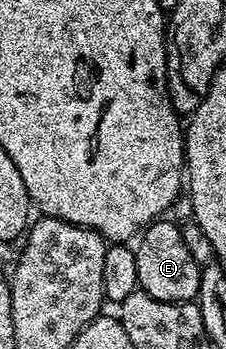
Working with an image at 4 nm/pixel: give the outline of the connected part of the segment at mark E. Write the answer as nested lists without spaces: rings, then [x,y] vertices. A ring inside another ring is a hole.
[[[166,218],[155,220],[141,233],[134,248],[134,257],[141,291],[147,292],[149,296],[160,302],[185,304],[197,301],[202,268],[196,262],[196,258],[192,258],[192,250],[184,246],[182,230],[177,223],[169,224]]]

